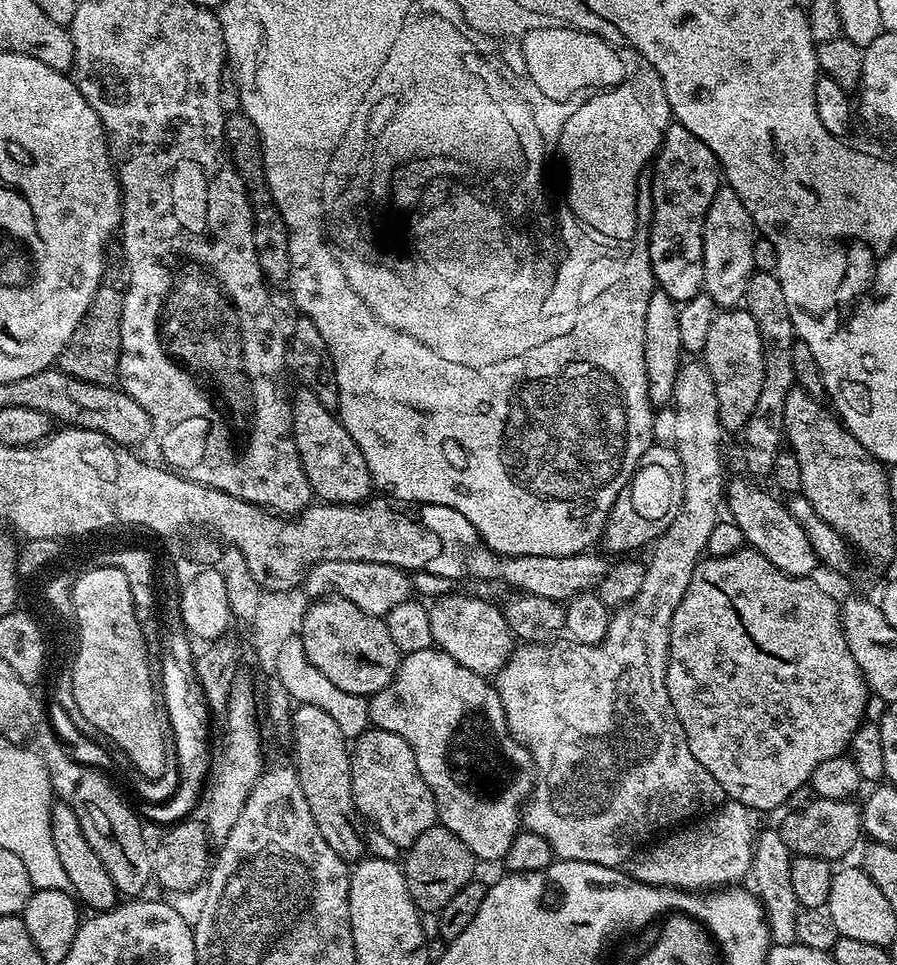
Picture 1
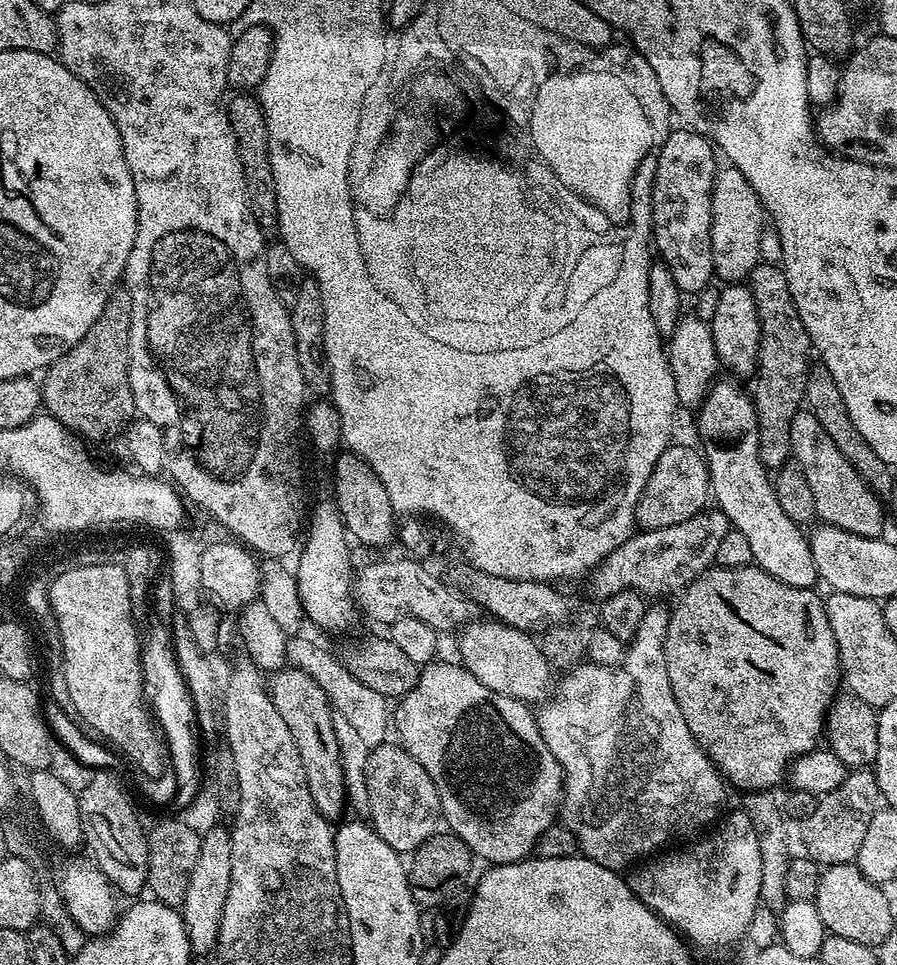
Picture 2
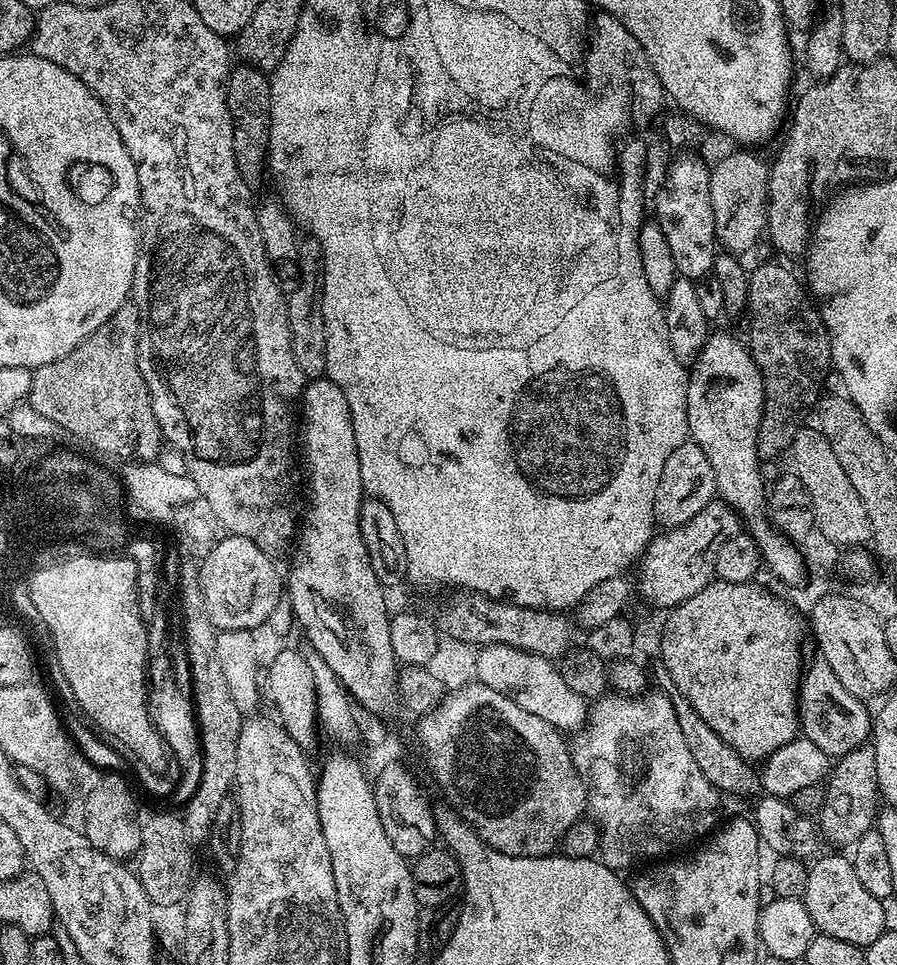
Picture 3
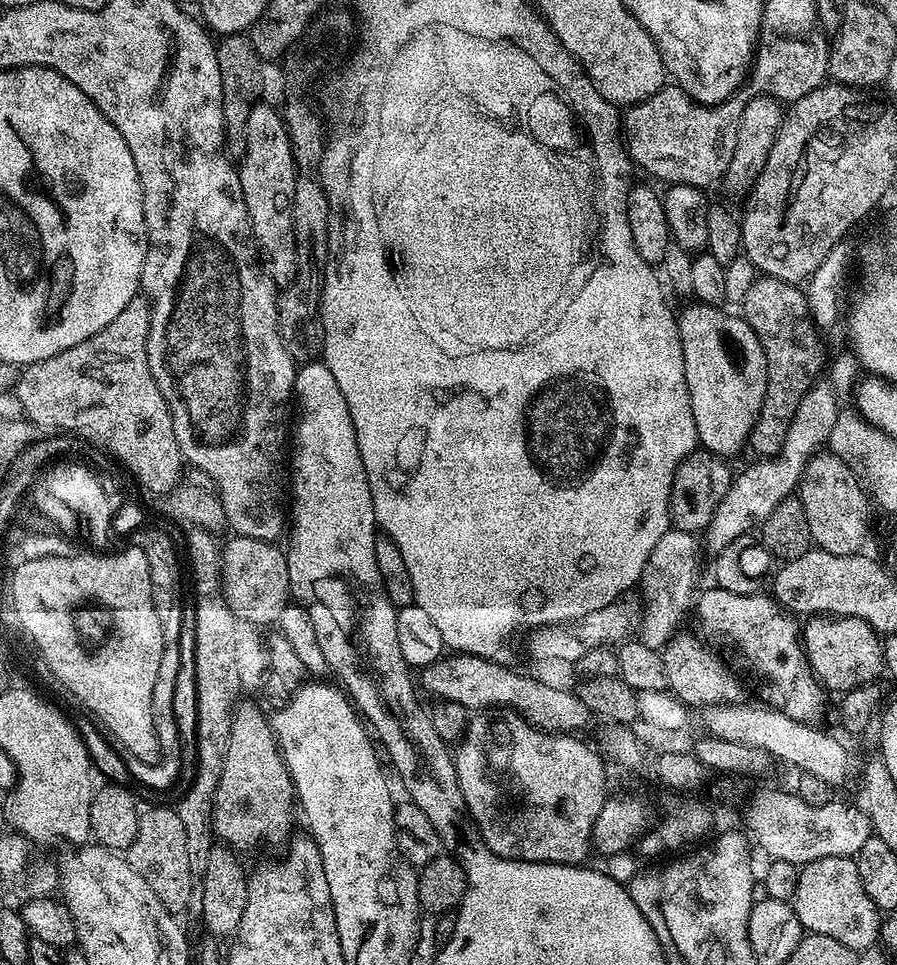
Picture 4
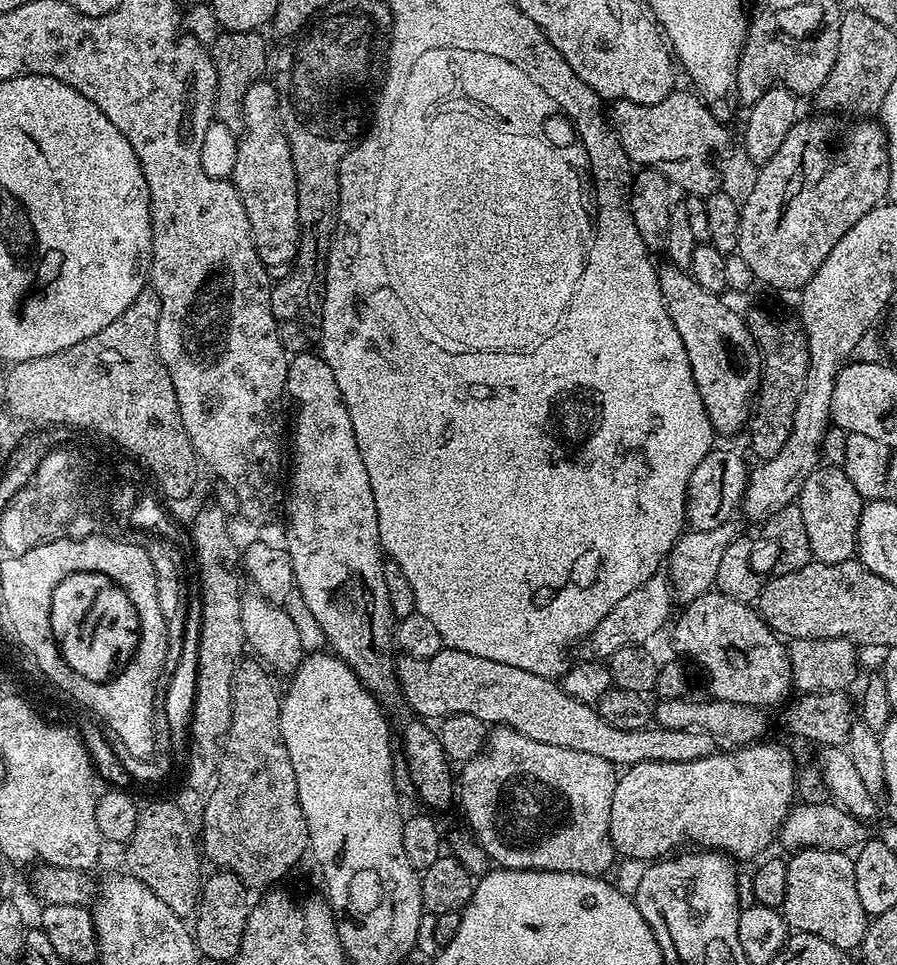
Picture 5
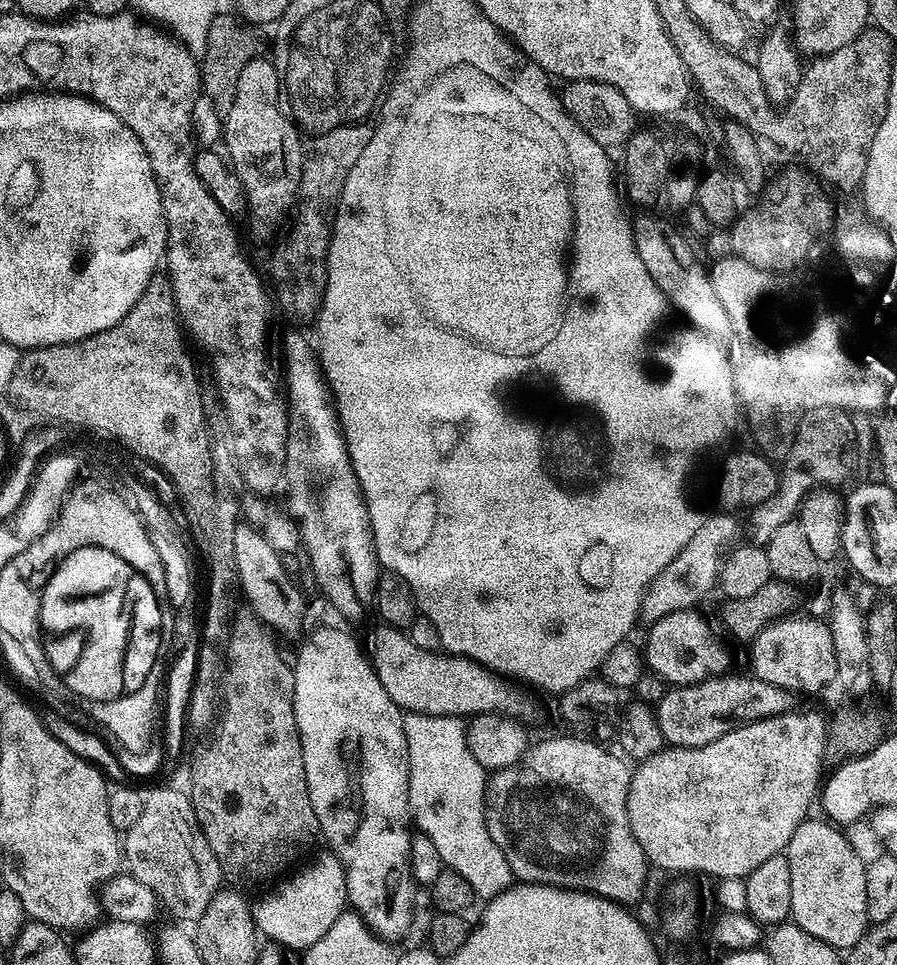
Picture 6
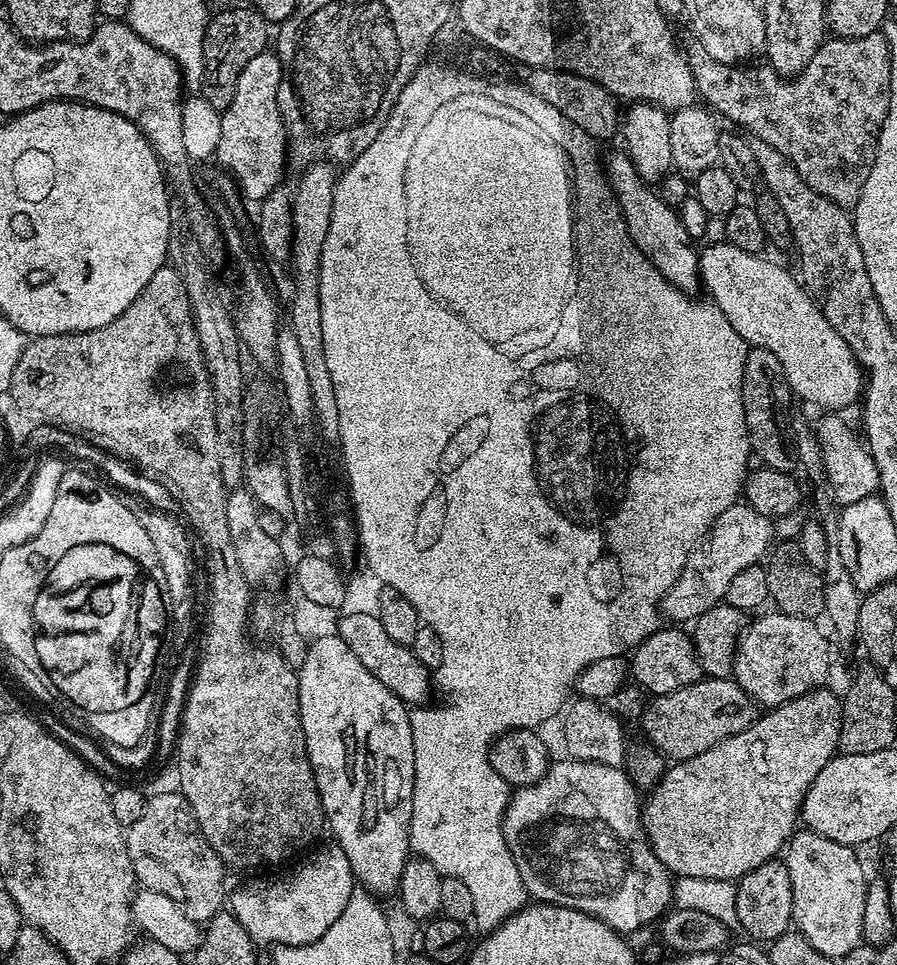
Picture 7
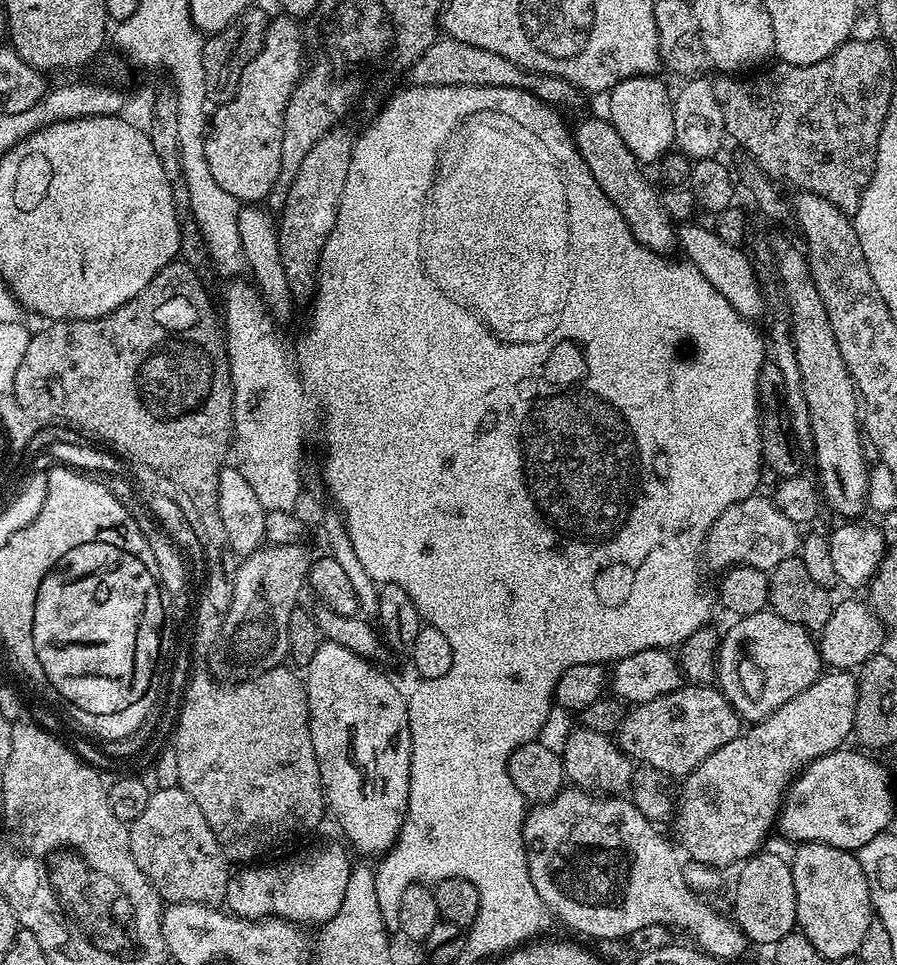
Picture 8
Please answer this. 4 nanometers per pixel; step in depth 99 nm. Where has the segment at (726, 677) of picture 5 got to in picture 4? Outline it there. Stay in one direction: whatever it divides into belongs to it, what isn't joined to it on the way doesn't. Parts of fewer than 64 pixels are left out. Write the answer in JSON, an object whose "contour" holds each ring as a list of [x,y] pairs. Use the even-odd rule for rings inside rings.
{"contour":[[[709,586],[702,592],[695,601],[694,612],[700,615],[706,627],[740,644],[741,652],[748,656],[757,674],[764,676],[768,683],[767,703],[786,714],[786,718],[794,718],[794,722],[819,721],[816,719],[824,712],[826,689],[813,675],[804,653],[802,628],[799,623],[796,625],[797,617],[785,611],[771,595],[763,596],[760,590],[750,594],[730,594],[730,590]]]}

